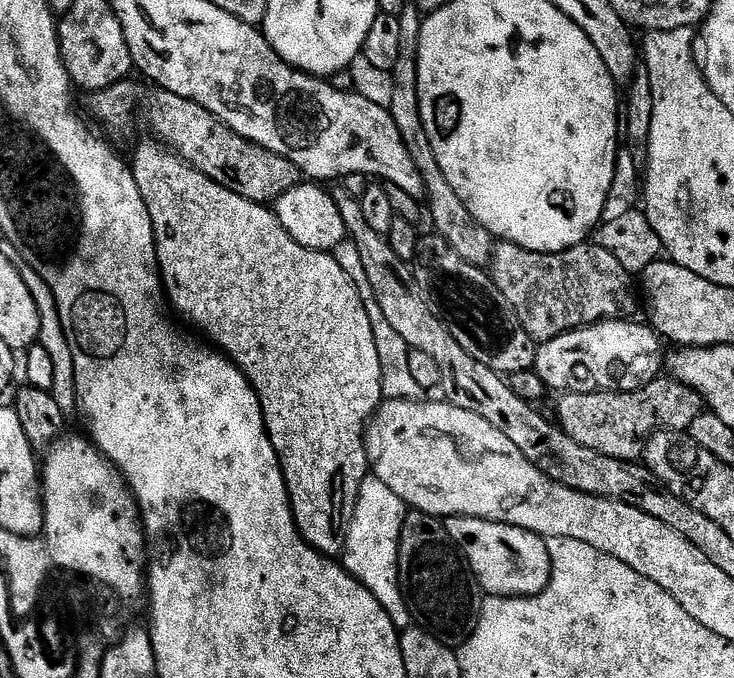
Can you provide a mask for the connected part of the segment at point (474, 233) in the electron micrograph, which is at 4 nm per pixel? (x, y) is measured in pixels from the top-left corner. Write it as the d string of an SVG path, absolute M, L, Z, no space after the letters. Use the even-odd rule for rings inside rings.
M406 38L401 43L401 53L398 56L398 65L393 72L395 82L394 97L391 99L389 112L394 118L395 125L402 140L406 143L406 148L410 151L410 158L418 167L420 177L423 178L425 199L432 214L434 230L446 241L447 247L453 252L461 254L472 254L468 252L491 253L494 247L494 237L492 232L486 230L484 226L477 222L468 210L465 203L458 198L450 182L446 181L446 176L438 164L438 158L434 155L434 148L427 137L426 128L422 123L421 104L418 102L417 74L418 74L418 42L415 38Z

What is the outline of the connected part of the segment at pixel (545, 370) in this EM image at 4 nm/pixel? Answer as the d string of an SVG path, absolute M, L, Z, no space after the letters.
M631 319L623 320L601 320L599 324L589 324L587 328L575 328L573 332L562 334L553 340L543 341L536 349L536 366L534 369L535 375L540 375L540 380L548 388L553 388L556 394L567 394L569 392L637 392L642 390L646 385L652 384L661 375L660 367L664 364L664 356L660 353L660 344L662 340L659 335L647 323L632 324Z

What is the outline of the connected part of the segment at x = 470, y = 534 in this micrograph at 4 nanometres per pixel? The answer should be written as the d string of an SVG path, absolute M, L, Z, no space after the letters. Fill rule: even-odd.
M449 516L444 520L444 528L460 547L488 596L536 596L550 582L550 550L547 539L538 533L468 516Z

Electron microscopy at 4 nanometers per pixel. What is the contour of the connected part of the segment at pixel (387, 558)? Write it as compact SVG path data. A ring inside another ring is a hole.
M369 474L358 490L358 502L354 506L354 514L348 527L348 536L344 539L344 550L342 553L342 567L363 588L370 590L370 594L374 594L374 598L382 606L382 610L386 610L386 614L390 614L390 622L394 622L394 626L401 630L413 627L414 624L400 589L400 539L402 538L402 526L404 525L405 515L406 505L402 498L394 494L394 491L390 490L389 486L386 486L381 478L378 478L375 474Z

